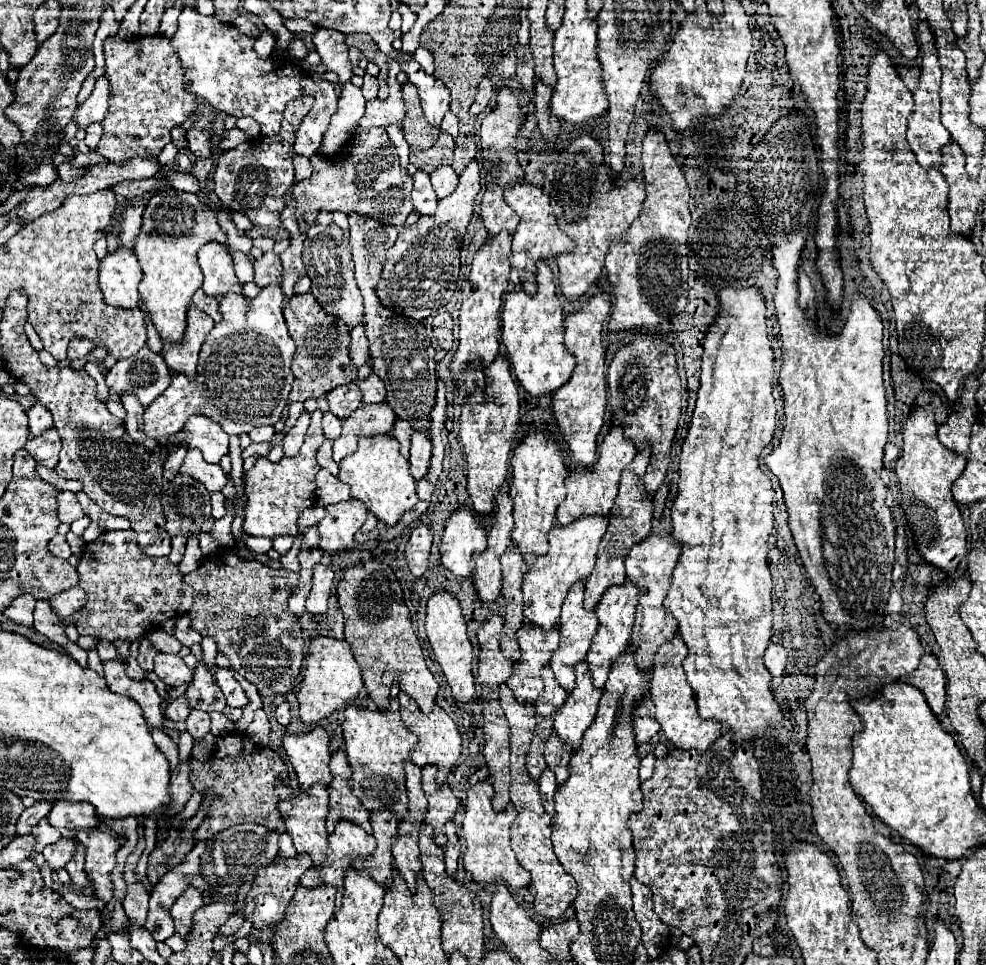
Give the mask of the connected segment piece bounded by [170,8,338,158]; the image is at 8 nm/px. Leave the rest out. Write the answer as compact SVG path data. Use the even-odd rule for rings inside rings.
M194 8L182 10L178 18L178 30L170 42L184 66L184 88L196 96L206 98L214 108L228 116L254 118L262 128L262 136L278 134L286 102L302 94L314 96L312 109L296 134L294 151L308 158L318 152L330 119L337 110L338 96L330 82L312 80L312 76L304 72L304 68L300 68L294 58L288 58L288 64L282 56L276 54L268 60L260 58L254 52L254 38L238 32L234 24L224 24L214 16L202 16ZM286 66L288 72L284 72Z

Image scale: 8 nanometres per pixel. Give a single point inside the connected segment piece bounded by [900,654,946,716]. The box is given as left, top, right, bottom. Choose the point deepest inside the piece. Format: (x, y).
(928, 677)

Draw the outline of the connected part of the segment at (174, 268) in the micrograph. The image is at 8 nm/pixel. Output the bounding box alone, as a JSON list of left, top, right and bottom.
[134,190,228,340]

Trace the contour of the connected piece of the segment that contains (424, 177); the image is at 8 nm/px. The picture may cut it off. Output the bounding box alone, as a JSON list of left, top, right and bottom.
[412,170,436,214]

